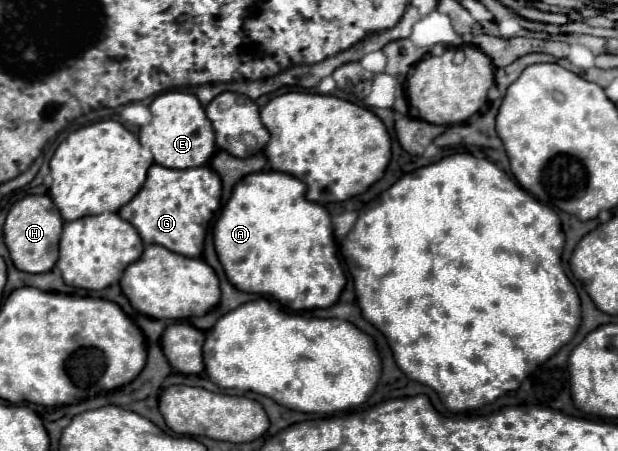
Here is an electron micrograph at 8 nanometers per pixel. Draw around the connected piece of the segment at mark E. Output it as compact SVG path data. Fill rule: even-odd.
M168 91L158 95L150 105L152 121L140 129L140 143L148 147L154 155L154 161L162 167L170 169L190 169L200 167L210 161L216 151L214 143L214 129L212 123L206 119L204 107L192 93Z

